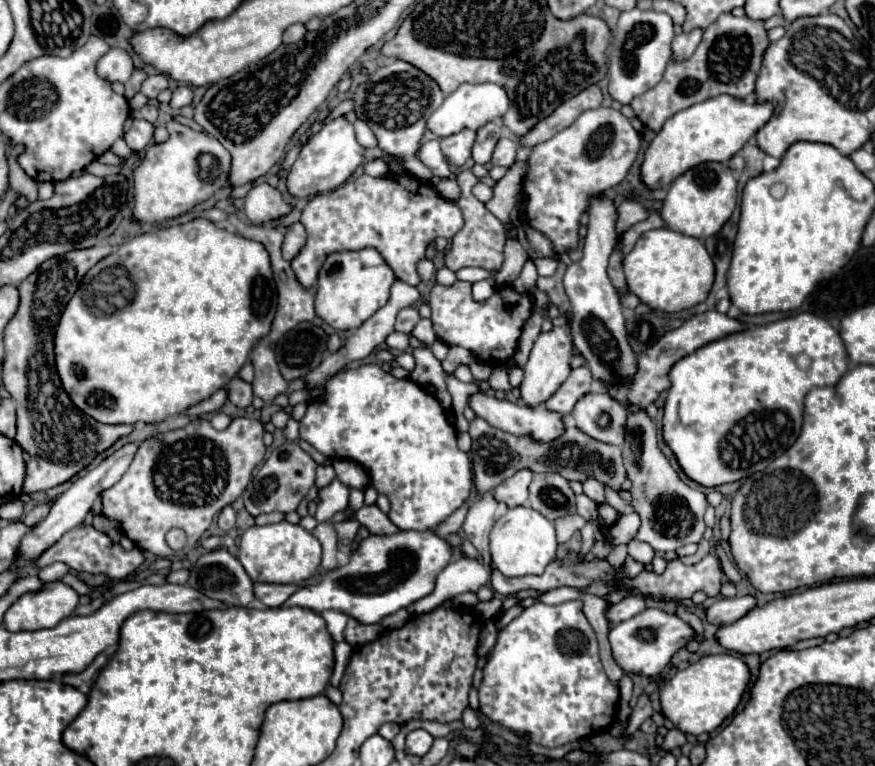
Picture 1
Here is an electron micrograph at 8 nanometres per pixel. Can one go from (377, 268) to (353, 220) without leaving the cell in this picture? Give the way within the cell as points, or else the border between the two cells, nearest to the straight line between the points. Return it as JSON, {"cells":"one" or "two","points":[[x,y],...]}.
{"cells":"two","points":[[315,288],[318,272],[324,260],[331,253],[363,250],[364,248],[376,248],[386,261],[386,264],[390,265],[397,279]]}

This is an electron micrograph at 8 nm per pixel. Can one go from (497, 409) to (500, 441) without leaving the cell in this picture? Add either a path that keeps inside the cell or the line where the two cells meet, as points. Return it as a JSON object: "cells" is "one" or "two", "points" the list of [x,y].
{"cells":"two","points":[[477,417],[483,418],[490,426],[498,428],[498,430],[509,432],[512,436],[527,436],[541,443],[550,443],[555,440]]}

